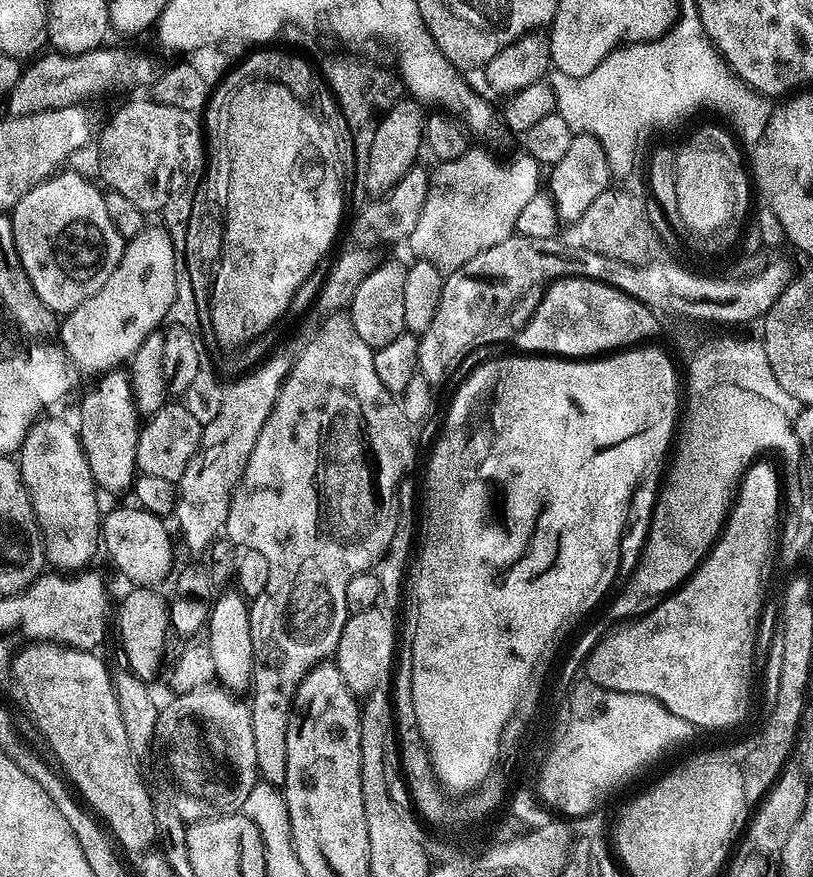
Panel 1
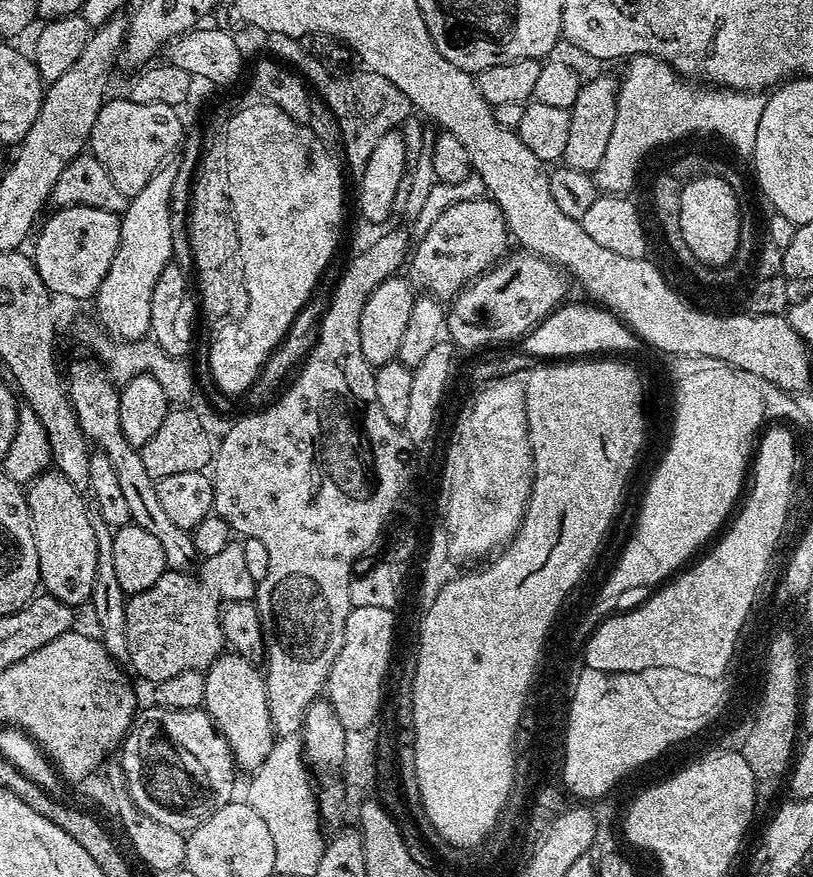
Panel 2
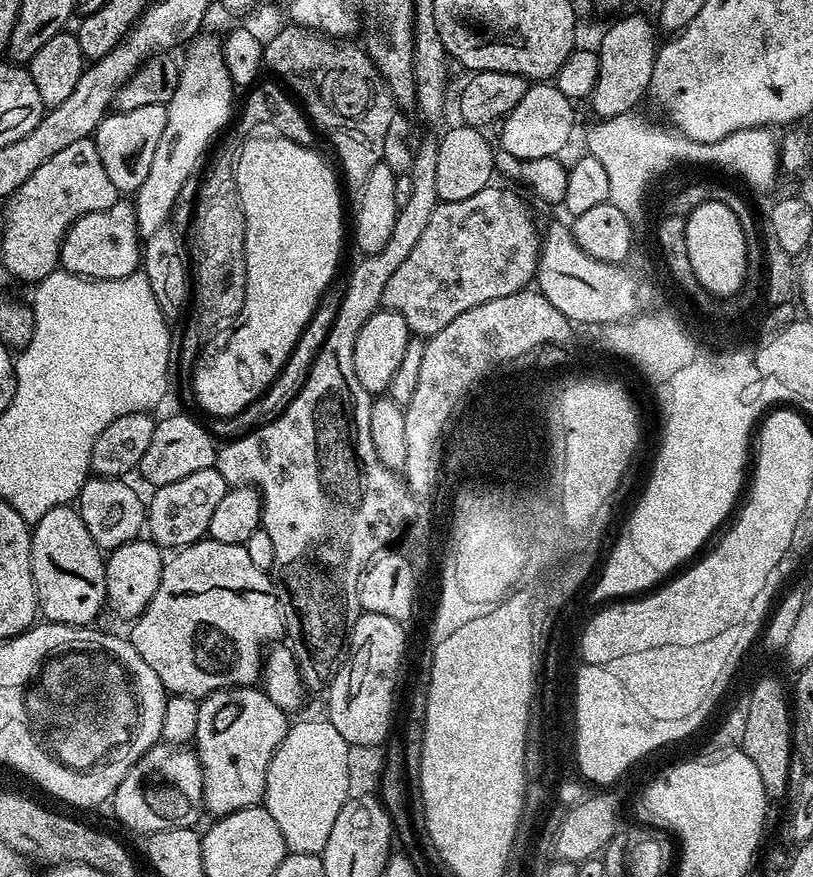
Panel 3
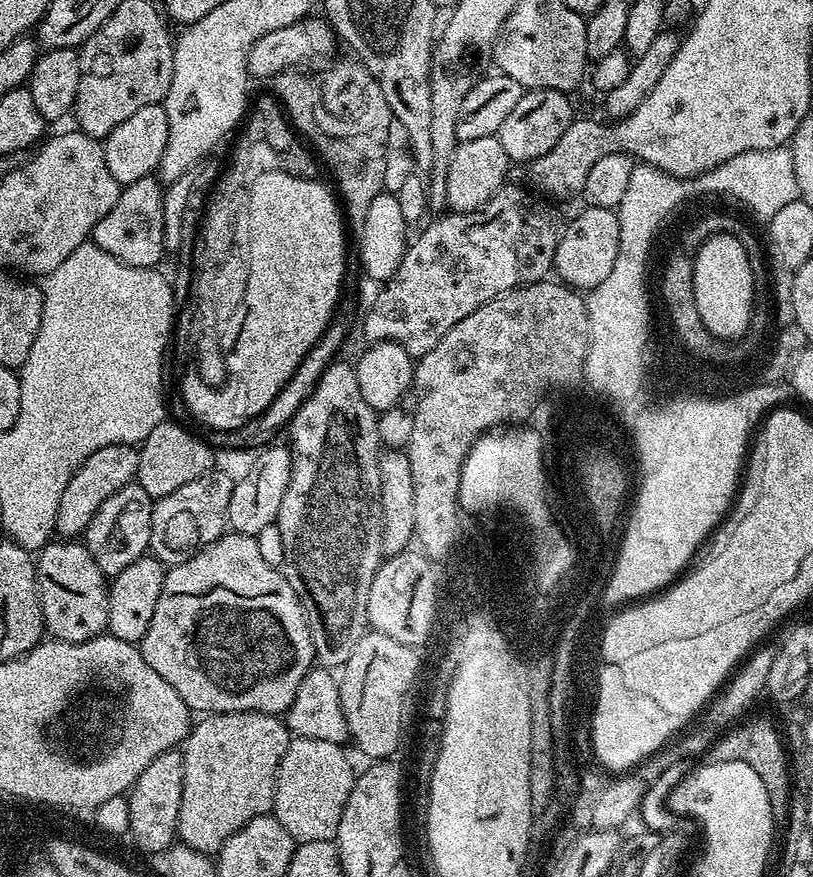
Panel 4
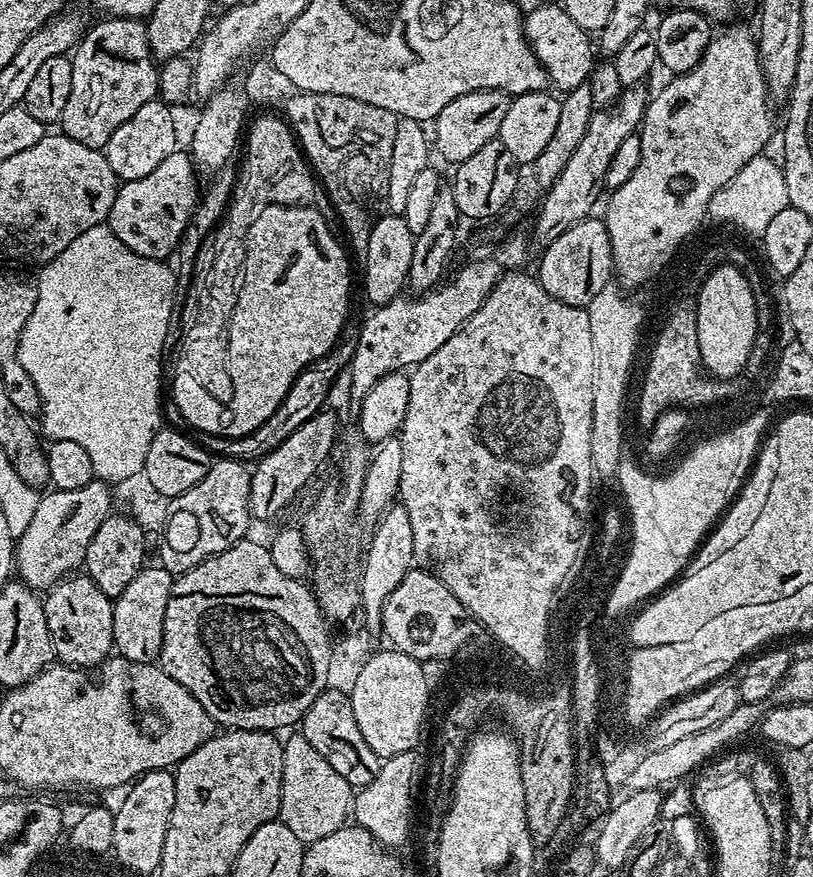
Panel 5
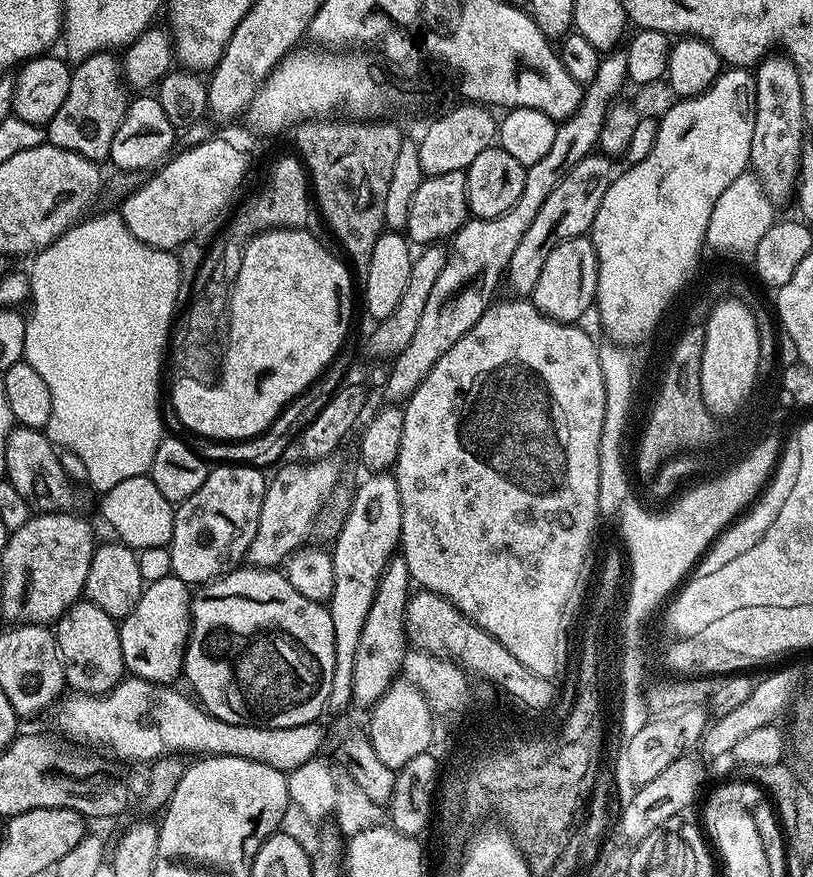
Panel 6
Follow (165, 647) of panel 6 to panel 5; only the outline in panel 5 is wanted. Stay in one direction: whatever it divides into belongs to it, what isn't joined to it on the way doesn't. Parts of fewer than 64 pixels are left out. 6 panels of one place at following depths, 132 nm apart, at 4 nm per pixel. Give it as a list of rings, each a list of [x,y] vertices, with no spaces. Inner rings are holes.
[[[145,566],[141,568],[138,578],[130,582],[130,586],[115,597],[112,605],[114,614],[114,648],[127,660],[150,664],[160,659],[162,638],[164,637],[164,619],[166,604],[172,597],[173,573],[162,566]]]

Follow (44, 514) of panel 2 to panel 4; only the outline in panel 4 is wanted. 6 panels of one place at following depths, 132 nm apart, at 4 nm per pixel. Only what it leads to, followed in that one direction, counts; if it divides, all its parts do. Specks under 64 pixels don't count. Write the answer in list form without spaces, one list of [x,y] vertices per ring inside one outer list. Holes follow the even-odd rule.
[[[56,538],[44,545],[35,557],[36,561],[36,593],[40,595],[40,609],[44,615],[44,626],[47,635],[54,640],[70,642],[86,642],[95,636],[105,635],[108,626],[108,584],[102,570],[98,570],[98,562],[83,543],[72,538]]]

